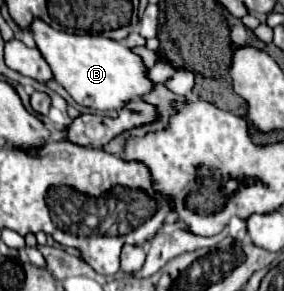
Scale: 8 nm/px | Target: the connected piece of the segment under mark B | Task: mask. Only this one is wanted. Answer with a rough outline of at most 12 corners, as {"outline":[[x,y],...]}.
{"outline":[[35,19],[55,81],[83,107],[117,111],[155,91],[143,59],[102,33]]}

